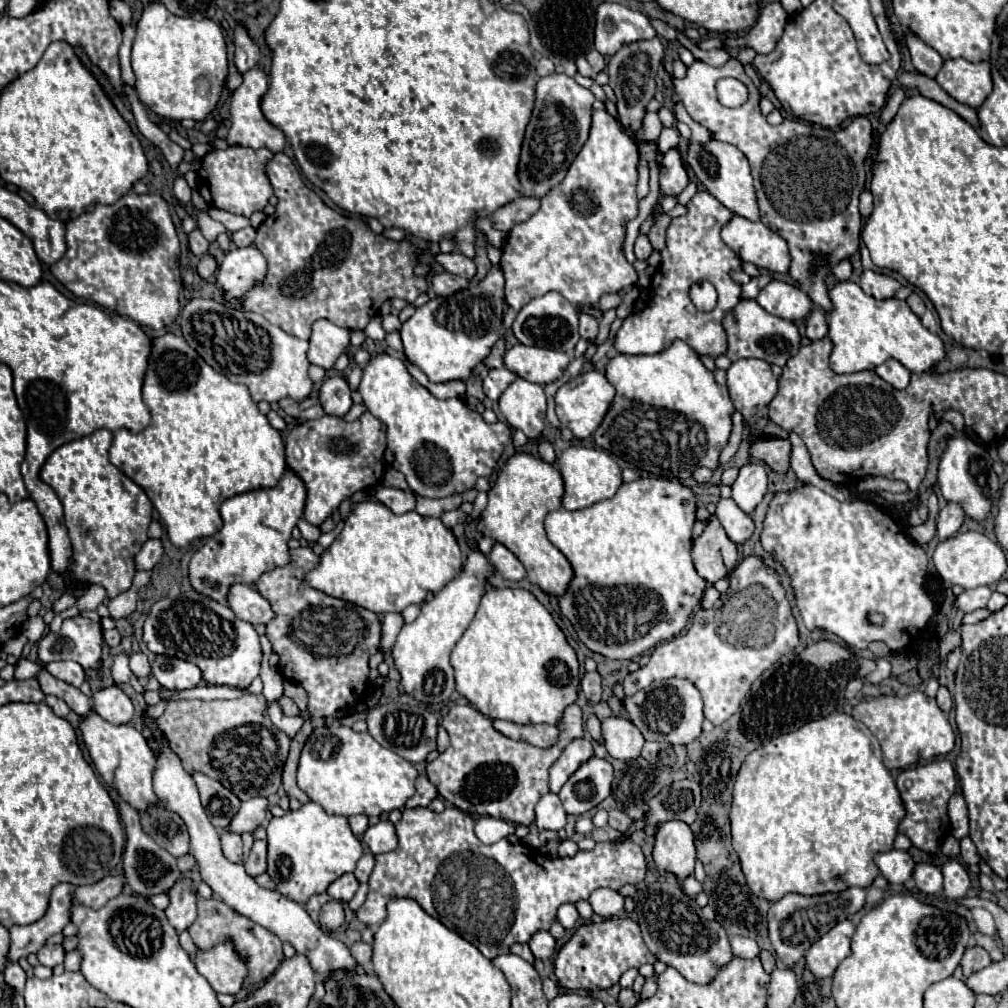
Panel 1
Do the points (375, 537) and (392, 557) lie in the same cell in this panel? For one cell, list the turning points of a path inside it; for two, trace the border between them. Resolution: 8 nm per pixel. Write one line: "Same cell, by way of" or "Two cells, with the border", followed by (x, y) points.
Same cell, by way of (392, 550)

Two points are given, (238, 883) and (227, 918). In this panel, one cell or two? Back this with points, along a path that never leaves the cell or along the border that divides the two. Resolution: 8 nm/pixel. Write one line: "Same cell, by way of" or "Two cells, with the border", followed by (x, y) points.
Two cells, with the border (214, 897), (216, 900), (224, 901), (237, 913), (266, 927), (271, 933), (279, 937), (282, 942)

